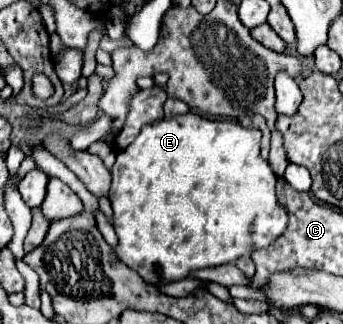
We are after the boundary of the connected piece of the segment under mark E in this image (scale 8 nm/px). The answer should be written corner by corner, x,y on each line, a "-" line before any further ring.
192,111
176,115
172,119
160,119
156,123
146,125
140,135
124,149
116,155
116,163
112,167
112,187
110,187
110,203
114,209
114,229
118,235
118,247
114,249
116,257
126,263
130,269
138,271
140,277
148,283
148,285
156,285
156,283
168,283
168,281
178,281
188,277
188,273
192,269
204,269
204,267
216,267
216,265
224,265
224,263
234,263
238,257
252,253
254,249
260,247
268,247
284,229
286,229
286,221
288,221
288,213
282,209
282,205
278,205
276,201
276,193
274,193
274,185
276,185
276,177
272,173
272,169
268,167
268,163
260,157
260,137
262,133
258,129
252,127
242,127
240,123
234,121
214,121
214,119
206,119
202,115
196,115

